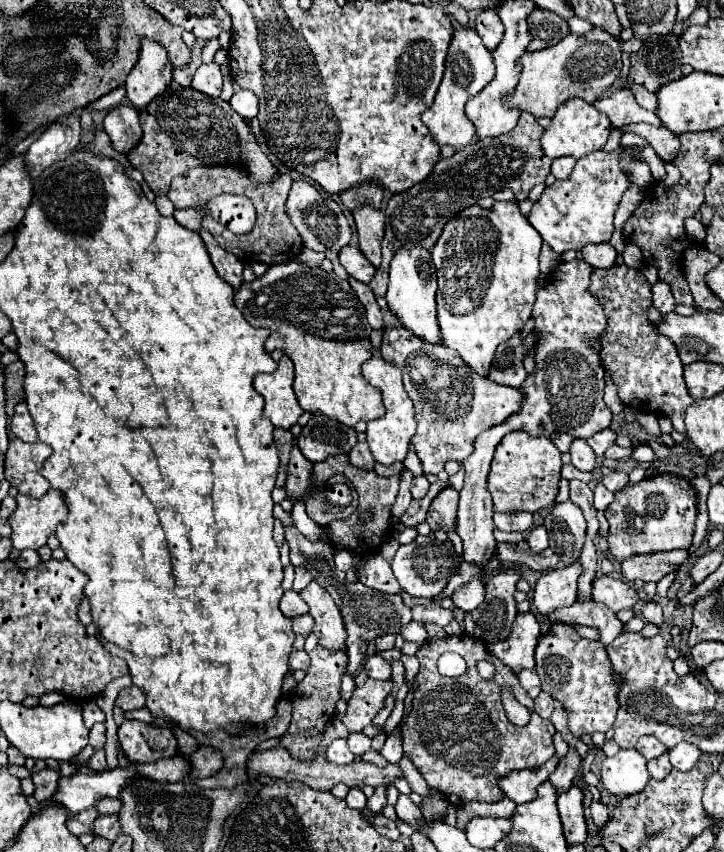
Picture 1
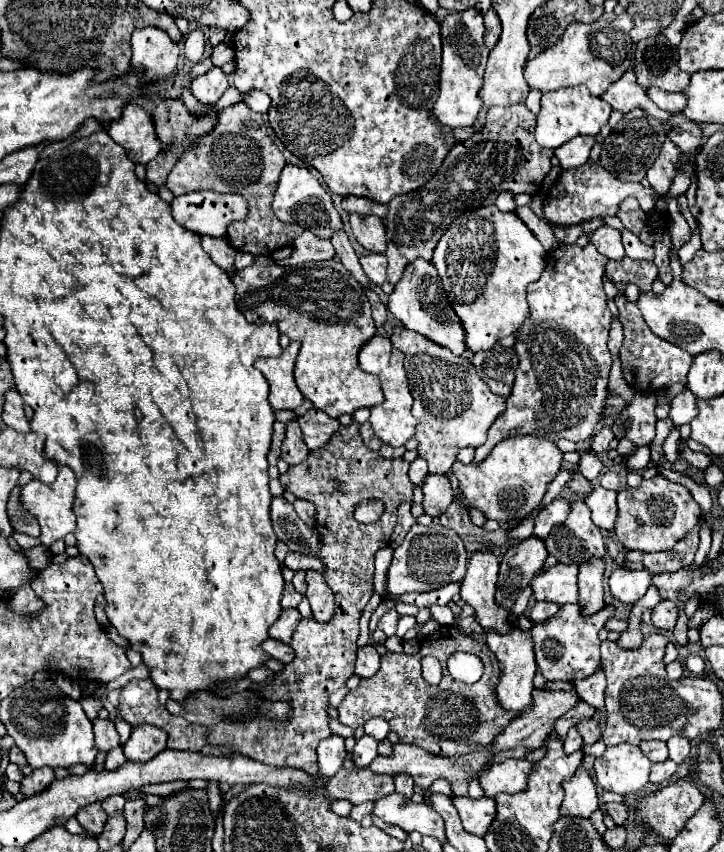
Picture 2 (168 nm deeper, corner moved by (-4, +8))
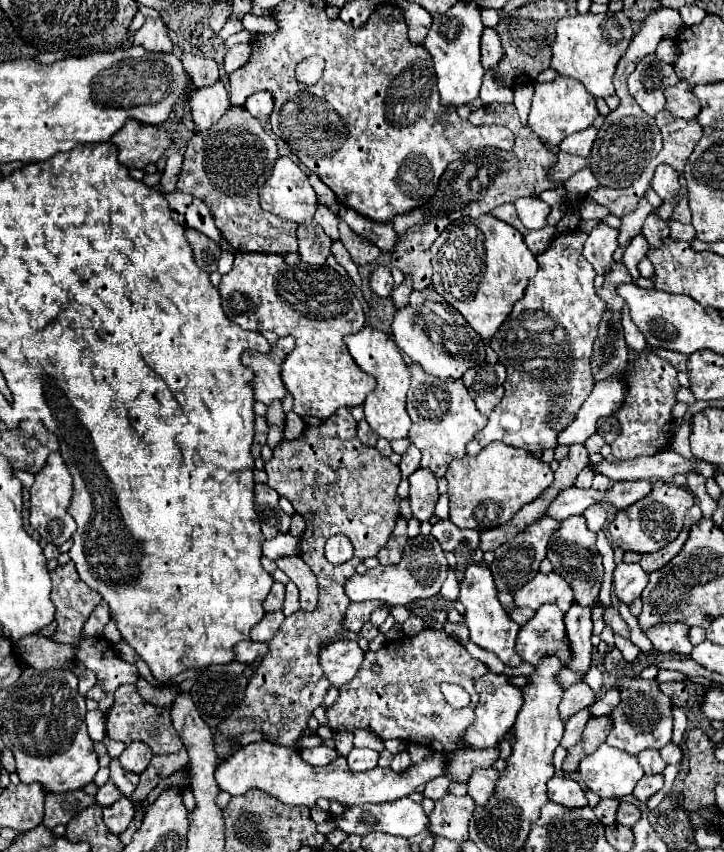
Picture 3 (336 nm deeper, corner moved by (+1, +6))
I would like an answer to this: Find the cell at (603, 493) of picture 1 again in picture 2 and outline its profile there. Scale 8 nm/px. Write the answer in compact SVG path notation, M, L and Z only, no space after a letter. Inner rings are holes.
M596 484L592 494L584 498L588 508L592 510L592 520L602 528L602 530L612 530L614 520L616 520L616 492L606 490Z

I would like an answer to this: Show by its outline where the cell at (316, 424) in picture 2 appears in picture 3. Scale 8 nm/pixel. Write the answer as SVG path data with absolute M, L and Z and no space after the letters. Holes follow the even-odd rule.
M293 410L287 414L287 420L285 420L285 438L287 440L295 440L303 434L303 430L307 430L307 422L295 414Z

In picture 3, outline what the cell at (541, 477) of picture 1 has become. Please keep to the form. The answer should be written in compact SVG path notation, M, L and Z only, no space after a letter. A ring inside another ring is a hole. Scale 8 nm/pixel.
M501 442L485 446L477 456L463 456L451 462L447 474L449 482L449 520L459 528L489 530L511 522L511 518L529 502L533 502L553 478L553 470L535 454L523 448L511 448Z

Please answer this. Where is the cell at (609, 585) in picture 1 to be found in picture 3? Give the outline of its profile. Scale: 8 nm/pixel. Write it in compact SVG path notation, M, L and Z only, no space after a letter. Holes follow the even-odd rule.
M621 562L613 570L613 592L621 602L631 604L647 586L647 578L649 574L641 566Z

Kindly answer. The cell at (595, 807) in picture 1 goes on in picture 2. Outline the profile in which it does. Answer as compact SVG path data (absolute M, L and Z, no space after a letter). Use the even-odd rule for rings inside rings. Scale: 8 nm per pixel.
M606 804L606 814L610 814L616 824L626 824L628 806L626 804Z

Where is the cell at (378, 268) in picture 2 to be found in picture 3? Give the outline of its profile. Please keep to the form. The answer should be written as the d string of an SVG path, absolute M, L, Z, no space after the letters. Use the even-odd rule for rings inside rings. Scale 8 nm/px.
M377 266L369 276L369 286L375 294L379 294L379 298L387 298L393 288L391 270L387 266Z

